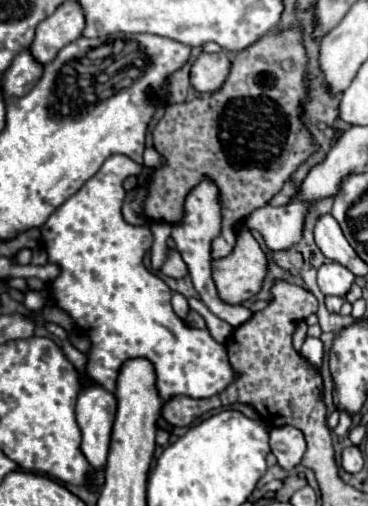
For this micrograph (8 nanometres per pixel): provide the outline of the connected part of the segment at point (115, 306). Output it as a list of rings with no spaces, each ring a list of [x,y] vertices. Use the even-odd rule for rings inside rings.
[[[125,155],[109,157],[41,227],[49,263],[61,269],[51,281],[51,295],[55,305],[87,331],[91,349],[85,371],[107,391],[115,391],[119,367],[137,355],[153,361],[157,389],[165,401],[173,395],[211,397],[235,379],[227,349],[213,341],[207,329],[189,327],[173,313],[171,289],[143,265],[143,255],[153,243],[149,225],[129,225],[121,213],[125,199],[123,181],[129,175],[139,175],[139,171],[141,167]],[[131,345],[137,345],[137,353],[131,351]]]

